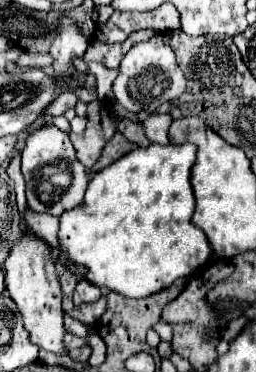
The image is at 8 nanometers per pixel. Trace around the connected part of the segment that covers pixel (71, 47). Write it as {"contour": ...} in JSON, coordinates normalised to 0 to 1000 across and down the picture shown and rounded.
{"contour":[[[238,54],[223,102],[199,118],[199,151],[207,151],[199,188],[207,188],[215,210],[285,210],[293,204],[285,156],[316,156],[332,145],[340,124],[348,124],[348,113],[316,91],[309,70],[277,54]]]}

